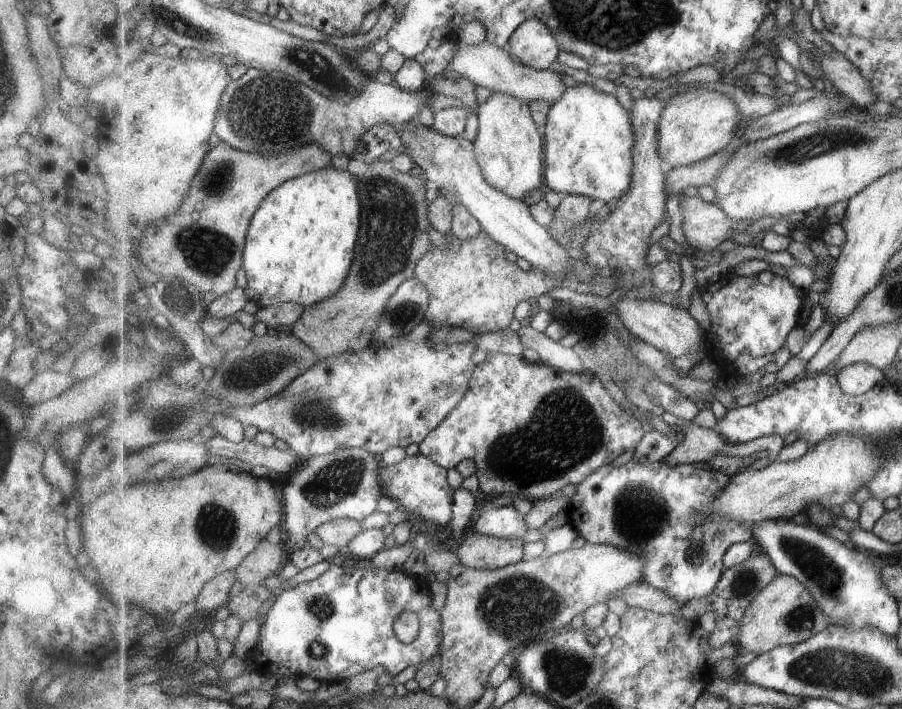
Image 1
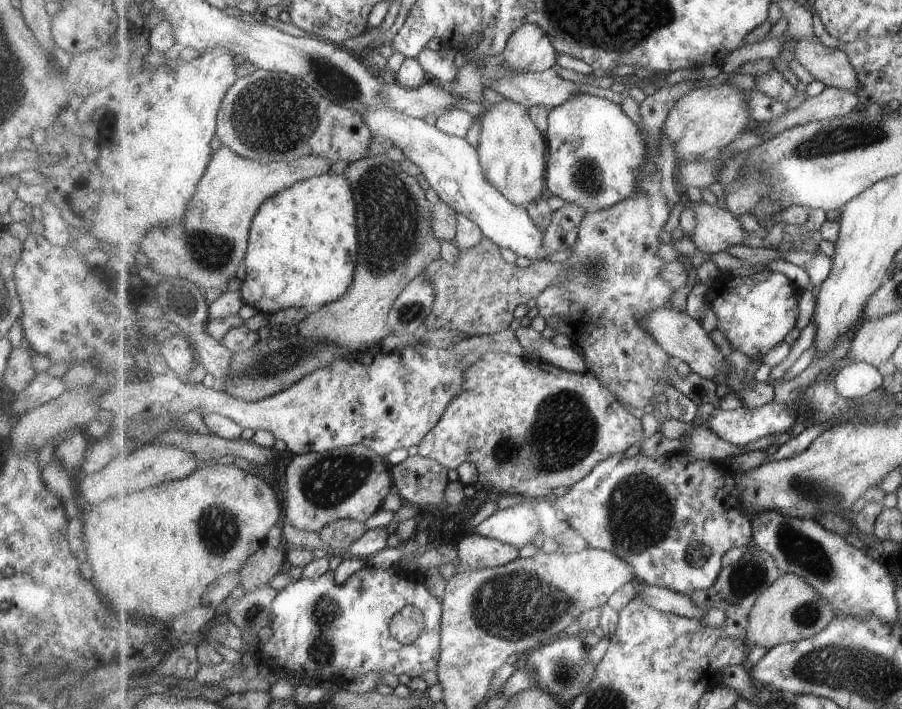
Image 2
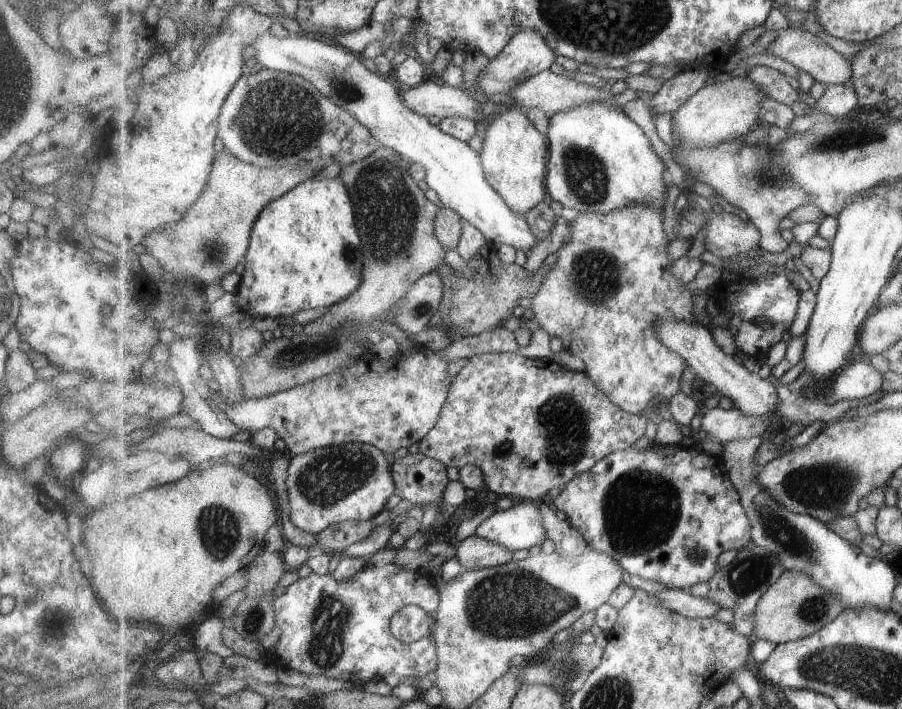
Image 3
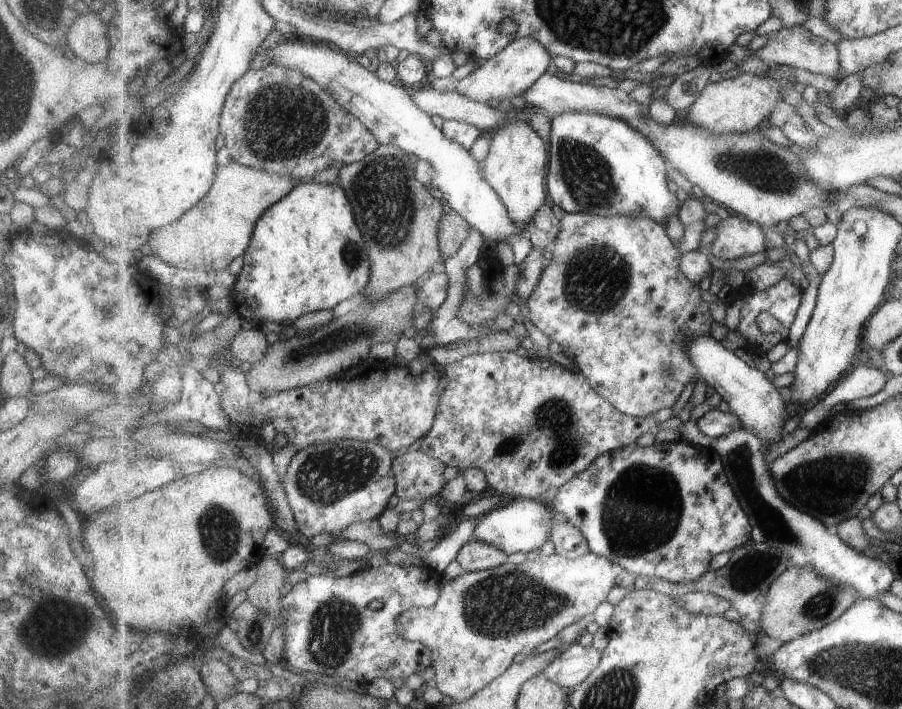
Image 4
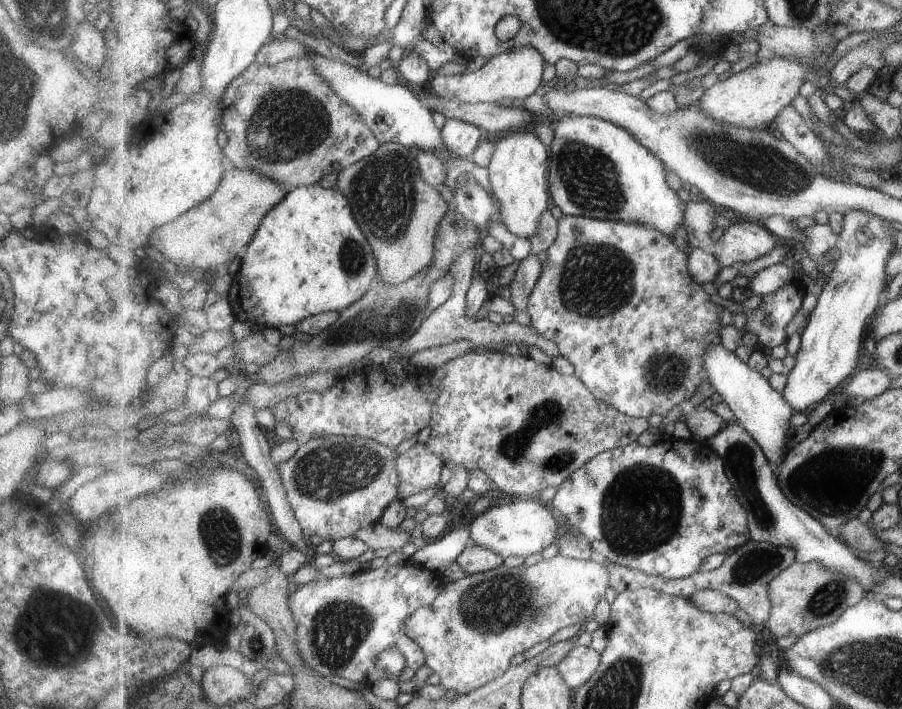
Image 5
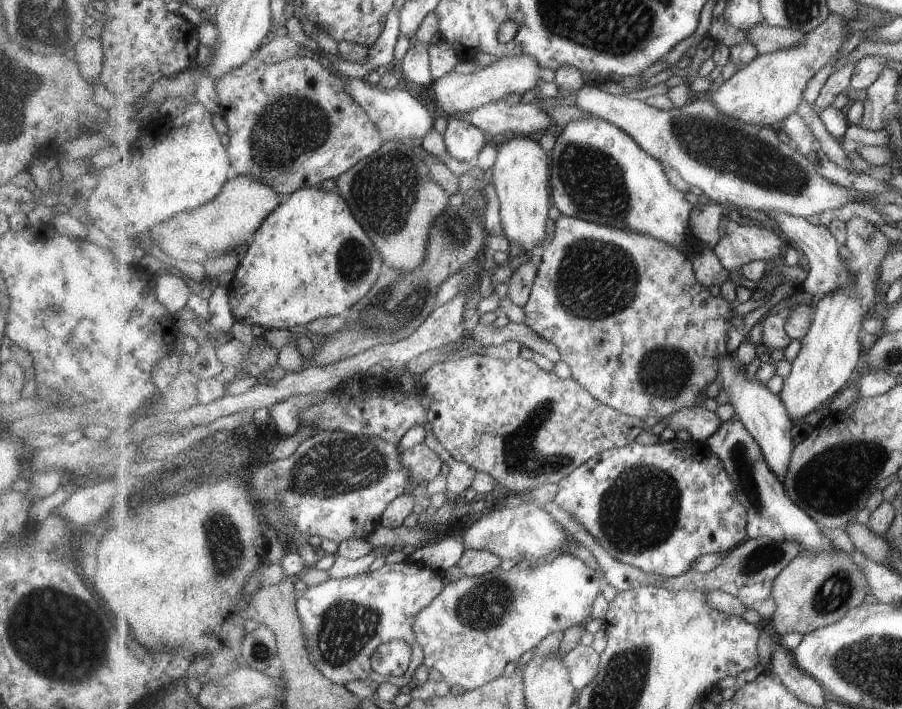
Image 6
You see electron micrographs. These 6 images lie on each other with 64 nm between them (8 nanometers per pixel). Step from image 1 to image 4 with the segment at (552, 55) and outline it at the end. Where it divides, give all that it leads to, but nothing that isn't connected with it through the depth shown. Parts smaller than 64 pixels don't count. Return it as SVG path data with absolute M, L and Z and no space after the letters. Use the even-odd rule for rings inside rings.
M513 37L512 43L493 58L484 61L475 72L472 72L463 78L455 80L450 77L430 77L429 83L433 88L443 92L459 92L471 100L482 103L499 102L505 98L515 98L527 94L543 78L543 74L549 70L549 64L552 64L554 56L551 56L550 50L543 46L537 38L517 38Z

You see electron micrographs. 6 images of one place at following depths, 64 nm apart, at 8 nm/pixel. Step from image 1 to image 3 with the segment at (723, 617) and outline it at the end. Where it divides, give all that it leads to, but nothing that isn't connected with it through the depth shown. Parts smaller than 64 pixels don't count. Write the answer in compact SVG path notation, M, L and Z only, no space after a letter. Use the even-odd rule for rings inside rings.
M754 542L740 548L738 551L737 558L725 568L718 569L709 582L695 584L688 591L695 596L711 598L711 600L719 602L719 606L723 606L723 608L731 608L734 613L731 626L735 626L741 634L753 637L755 626L757 626L756 614L759 601L765 592L769 590L769 587L781 578L786 569L783 568L777 554L757 546Z

